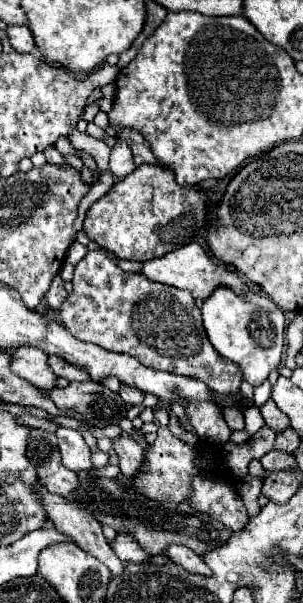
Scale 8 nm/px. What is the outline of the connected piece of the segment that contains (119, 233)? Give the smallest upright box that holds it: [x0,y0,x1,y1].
[84,164,208,262]

